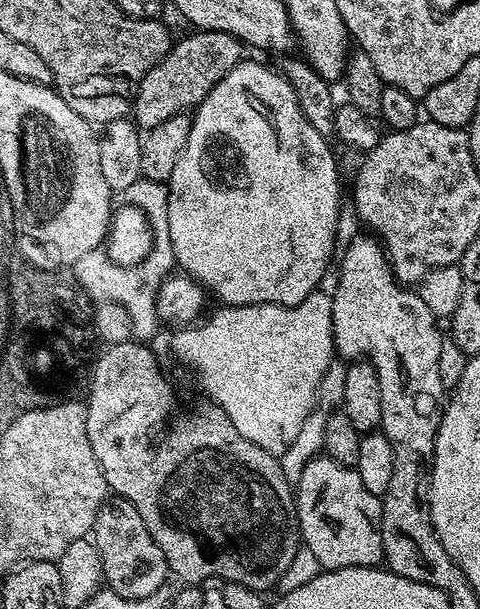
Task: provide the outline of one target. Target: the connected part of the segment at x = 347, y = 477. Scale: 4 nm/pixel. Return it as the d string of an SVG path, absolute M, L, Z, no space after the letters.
M325 456L313 458L296 484L298 529L305 549L310 550L323 570L378 566L386 557L382 539L382 498L364 488L357 469L341 466L336 460Z

